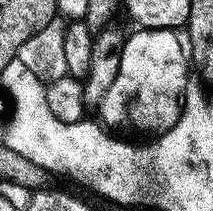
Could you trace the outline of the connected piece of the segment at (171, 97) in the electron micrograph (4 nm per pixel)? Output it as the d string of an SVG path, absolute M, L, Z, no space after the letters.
M143 28L133 31L124 39L122 64L118 64L118 76L114 76L114 84L110 84L110 88L99 95L98 118L108 128L125 126L128 130L141 130L144 134L159 136L174 128L180 119L184 89L190 81L190 58L177 31Z

